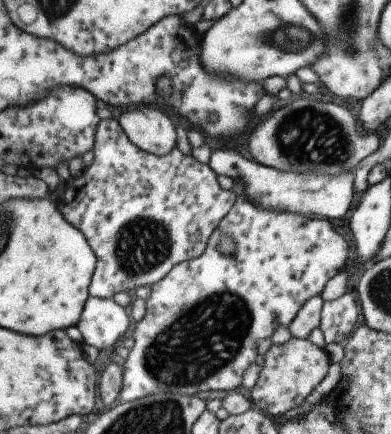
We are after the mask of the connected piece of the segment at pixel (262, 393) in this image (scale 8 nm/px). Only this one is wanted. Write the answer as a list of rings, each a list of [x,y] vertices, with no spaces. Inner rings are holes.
[[[292,338],[283,344],[266,343],[262,348],[263,364],[260,366],[255,384],[250,389],[250,398],[256,408],[270,416],[281,416],[296,408],[304,398],[320,384],[330,368],[330,357],[306,339]]]

